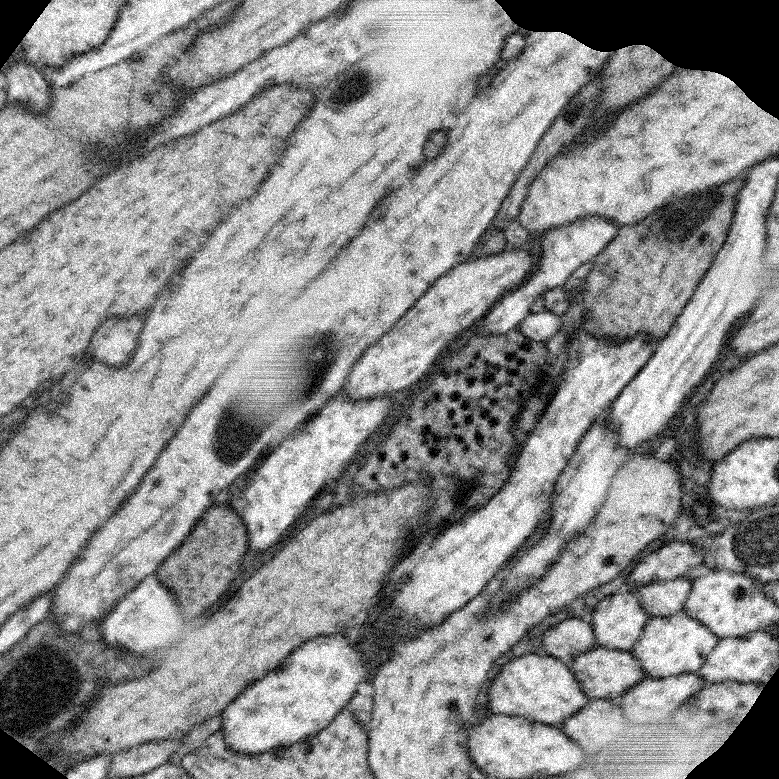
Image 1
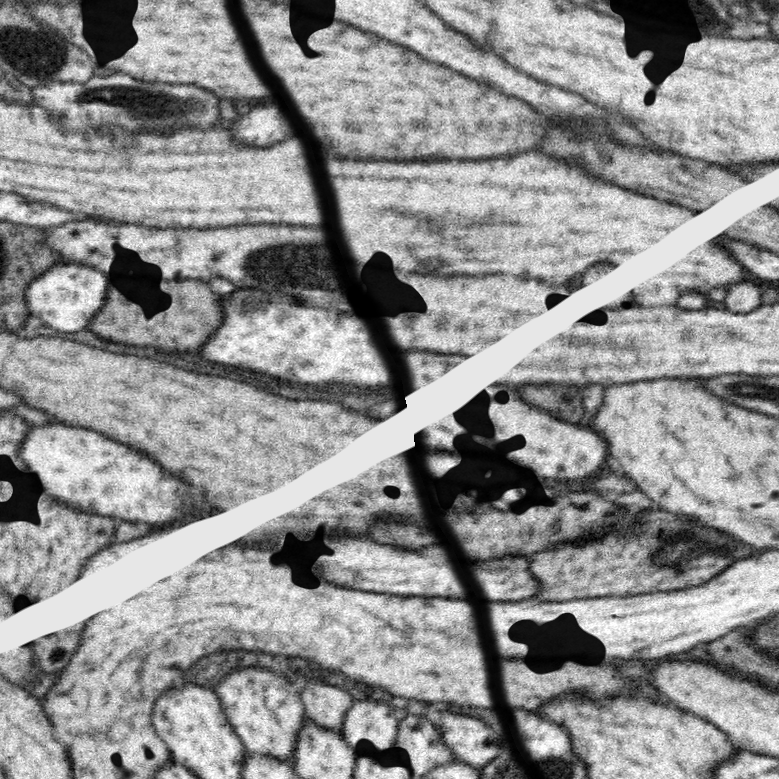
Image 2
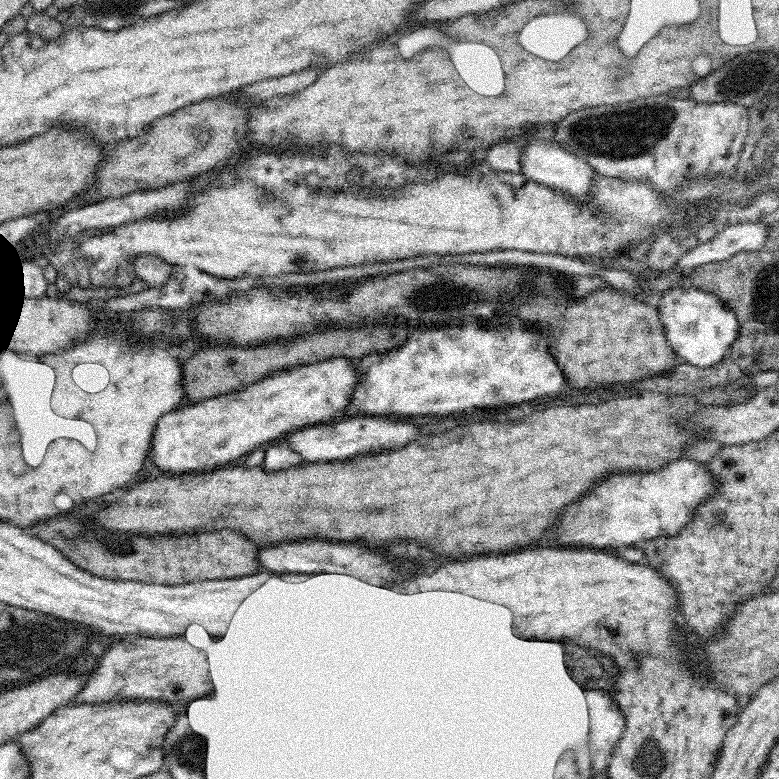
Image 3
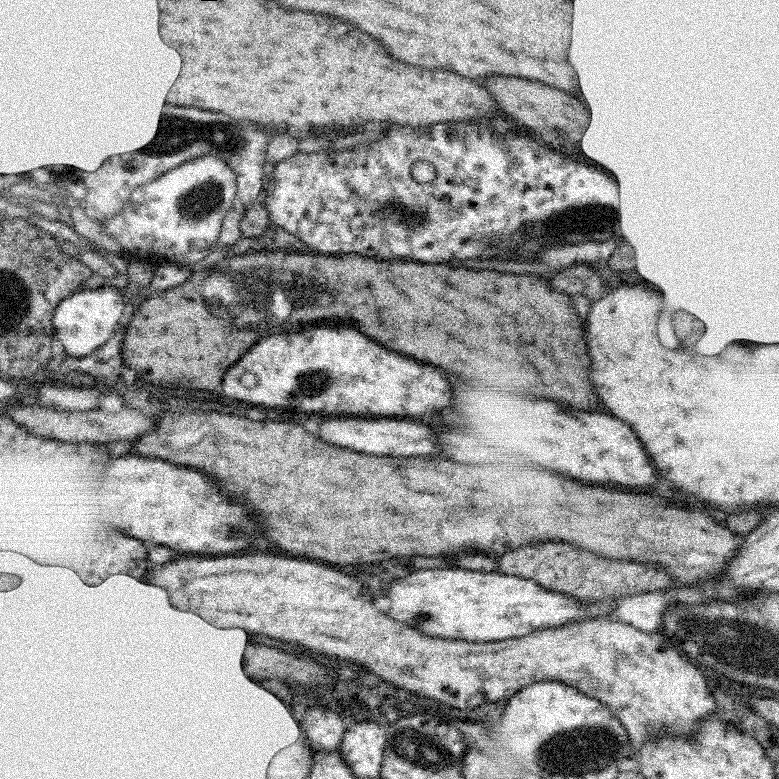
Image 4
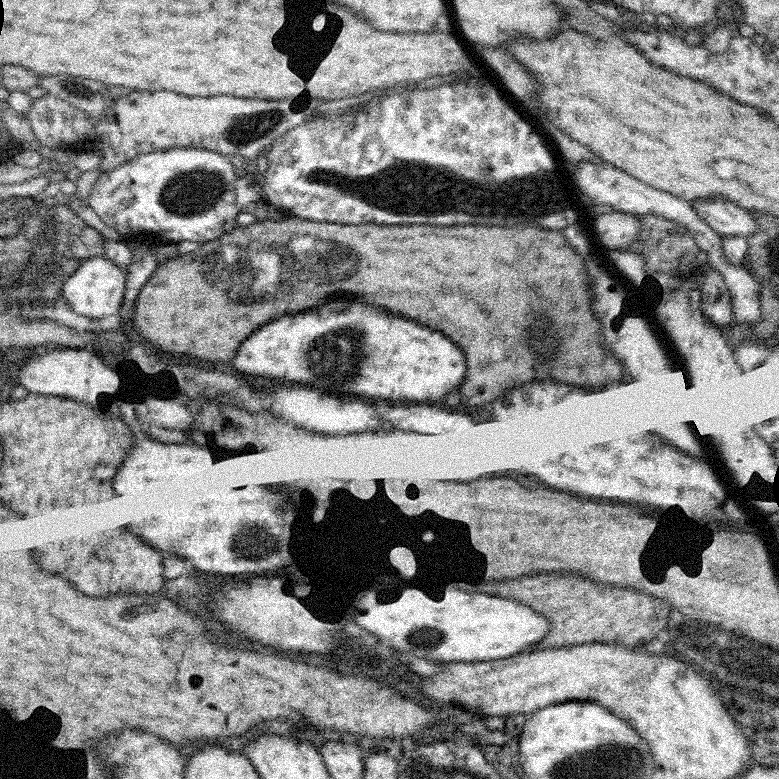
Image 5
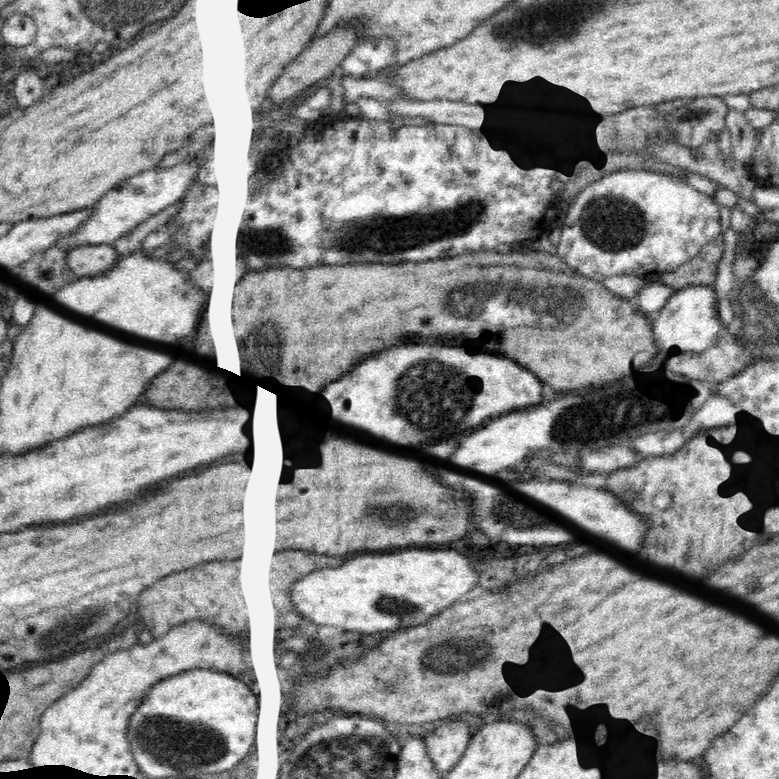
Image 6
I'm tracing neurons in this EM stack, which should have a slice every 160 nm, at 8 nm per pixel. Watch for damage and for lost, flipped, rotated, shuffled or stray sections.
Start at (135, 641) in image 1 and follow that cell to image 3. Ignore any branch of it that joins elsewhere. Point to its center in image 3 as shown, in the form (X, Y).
(699, 328)

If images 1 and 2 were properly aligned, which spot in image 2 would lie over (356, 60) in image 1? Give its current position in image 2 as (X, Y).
(619, 161)

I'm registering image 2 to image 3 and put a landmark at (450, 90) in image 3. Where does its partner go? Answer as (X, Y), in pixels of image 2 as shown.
(294, 84)

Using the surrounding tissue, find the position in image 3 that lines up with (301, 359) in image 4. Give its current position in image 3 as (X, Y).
(477, 359)

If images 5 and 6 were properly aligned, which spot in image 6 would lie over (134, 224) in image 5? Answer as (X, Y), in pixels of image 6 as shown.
(663, 253)

